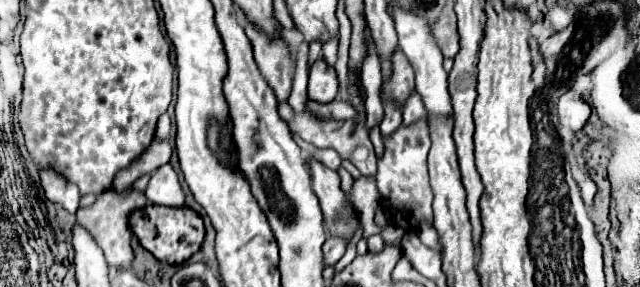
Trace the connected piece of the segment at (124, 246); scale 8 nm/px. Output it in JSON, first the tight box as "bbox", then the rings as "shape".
{"bbox":[76,188,146,268],"shape":[[[126,188],[122,192],[116,190],[108,190],[106,194],[98,194],[96,202],[86,206],[86,208],[78,208],[76,210],[76,224],[82,226],[84,230],[88,230],[92,234],[92,238],[96,240],[96,244],[102,248],[106,264],[110,268],[128,268],[134,260],[134,252],[130,246],[130,238],[132,238],[132,230],[128,224],[128,218],[134,210],[140,210],[146,206],[146,196],[144,192],[136,190],[136,188]]]}

